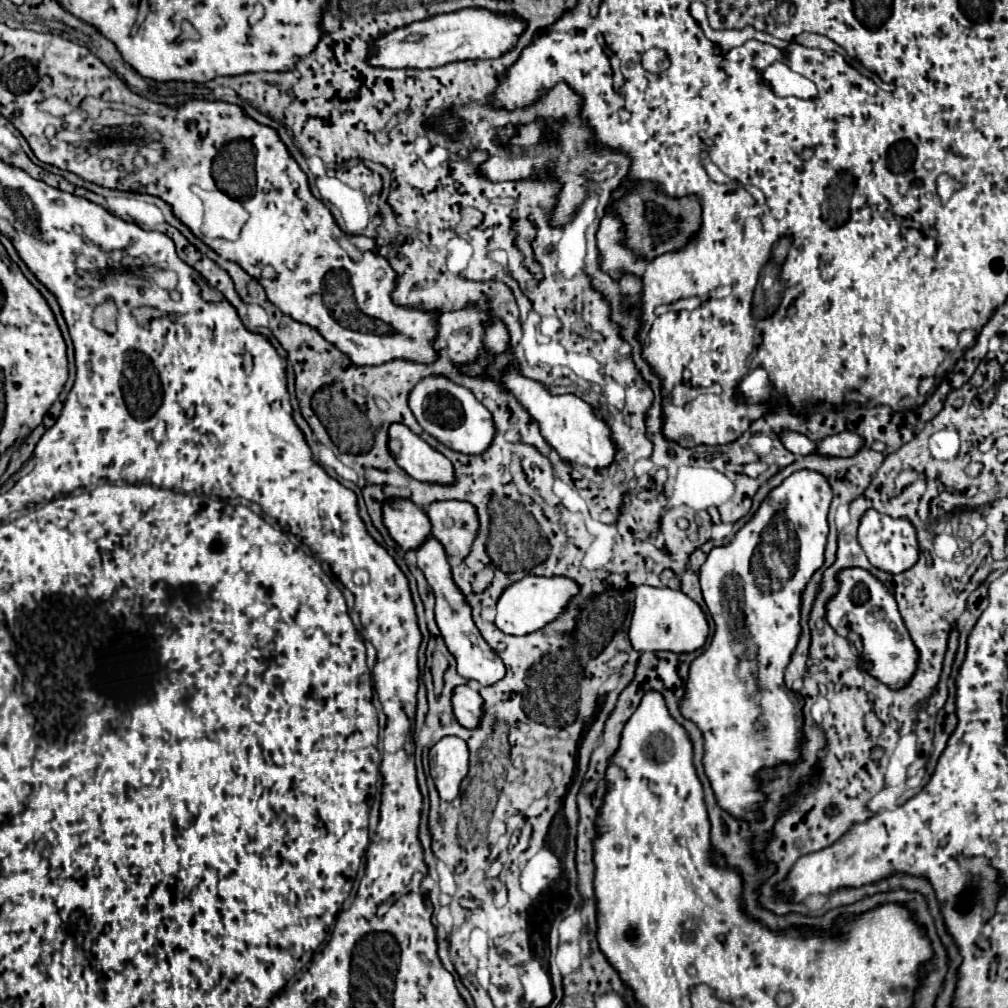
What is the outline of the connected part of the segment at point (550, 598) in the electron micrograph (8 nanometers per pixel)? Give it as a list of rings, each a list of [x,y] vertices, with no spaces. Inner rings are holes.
[[[528,574],[522,580],[510,584],[498,598],[498,614],[496,614],[496,628],[502,630],[504,634],[530,634],[540,630],[544,624],[552,622],[562,610],[564,604],[578,592],[578,584],[570,578],[564,576],[554,576],[554,578],[544,578],[544,576],[534,576]]]

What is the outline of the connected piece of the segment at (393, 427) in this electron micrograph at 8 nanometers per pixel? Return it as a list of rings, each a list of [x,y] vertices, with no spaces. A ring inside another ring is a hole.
[[[390,424],[388,428],[388,450],[396,464],[404,468],[414,480],[420,482],[452,482],[450,460],[428,446],[418,434],[404,424]]]

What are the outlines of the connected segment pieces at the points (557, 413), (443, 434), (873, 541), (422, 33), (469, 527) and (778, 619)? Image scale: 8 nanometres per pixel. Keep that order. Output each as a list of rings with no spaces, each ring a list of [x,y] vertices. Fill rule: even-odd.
[[[510,366],[500,382],[518,398],[518,402],[530,412],[530,416],[540,424],[540,432],[546,438],[546,442],[558,452],[558,456],[566,462],[576,462],[588,468],[608,468],[614,456],[614,444],[610,442],[610,430],[608,426],[594,416],[592,408],[580,400],[578,396],[564,394],[564,396],[552,396],[540,382],[528,380],[520,376],[520,372]]]
[[[432,374],[422,378],[408,394],[408,406],[418,424],[444,446],[462,454],[480,454],[492,442],[492,414],[476,400],[476,396],[464,386],[452,382],[448,376]]]
[[[870,508],[862,514],[857,532],[858,542],[864,548],[868,560],[886,572],[904,572],[918,560],[918,542],[915,527],[905,518],[893,519]]]
[[[466,8],[450,14],[430,16],[374,38],[368,46],[366,64],[374,68],[438,68],[456,60],[496,58],[516,44],[524,22],[514,16],[500,16],[482,8]]]
[[[460,500],[432,502],[426,508],[426,516],[432,524],[432,536],[444,546],[452,560],[468,556],[468,548],[478,532],[478,518],[472,504]],[[446,520],[452,520],[452,526],[446,526]]]
[[[796,470],[780,486],[768,492],[756,514],[742,526],[730,544],[716,546],[700,568],[702,596],[716,624],[712,642],[690,668],[684,704],[680,704],[686,718],[694,720],[704,734],[704,770],[716,794],[720,808],[736,818],[754,820],[760,812],[764,796],[756,786],[756,772],[762,766],[798,760],[798,738],[802,728],[800,696],[784,686],[784,668],[796,648],[800,636],[800,594],[812,574],[824,562],[824,546],[828,536],[828,506],[832,502],[832,488],[824,474],[816,470]],[[740,636],[750,636],[742,640]],[[744,642],[754,644],[754,678],[748,682],[740,676],[740,662],[744,658]]]

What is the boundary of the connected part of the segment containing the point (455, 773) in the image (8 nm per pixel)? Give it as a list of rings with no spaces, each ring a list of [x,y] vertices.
[[[444,736],[430,748],[430,776],[442,800],[454,800],[468,772],[468,746],[462,738]]]

